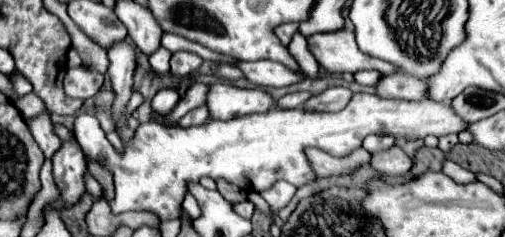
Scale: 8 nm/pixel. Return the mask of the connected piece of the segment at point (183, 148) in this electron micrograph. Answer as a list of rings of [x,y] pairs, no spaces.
[[[356,93],[348,105],[338,111],[338,113],[306,113],[302,109],[280,109],[272,107],[266,113],[252,113],[244,117],[234,117],[228,121],[214,121],[200,125],[200,127],[166,127],[154,121],[142,123],[136,129],[136,135],[130,145],[124,145],[124,155],[118,155],[116,149],[110,145],[106,139],[100,123],[92,115],[78,115],[74,121],[74,137],[84,149],[88,157],[94,161],[108,163],[108,169],[114,175],[114,191],[116,197],[110,201],[112,213],[124,213],[124,211],[152,211],[156,213],[162,221],[166,219],[176,219],[180,217],[180,203],[186,195],[186,183],[188,181],[200,181],[200,177],[208,175],[212,179],[224,177],[226,181],[238,185],[240,189],[246,187],[246,191],[264,191],[272,187],[276,181],[286,179],[288,183],[302,187],[310,181],[314,181],[314,171],[310,169],[304,147],[314,145],[326,153],[332,153],[334,157],[344,157],[350,155],[354,149],[362,145],[362,139],[370,133],[376,135],[394,135],[396,139],[424,139],[428,135],[450,135],[450,133],[460,133],[468,127],[468,123],[458,117],[450,105],[446,103],[436,103],[436,101],[402,101],[402,99],[382,99],[370,93]]]

